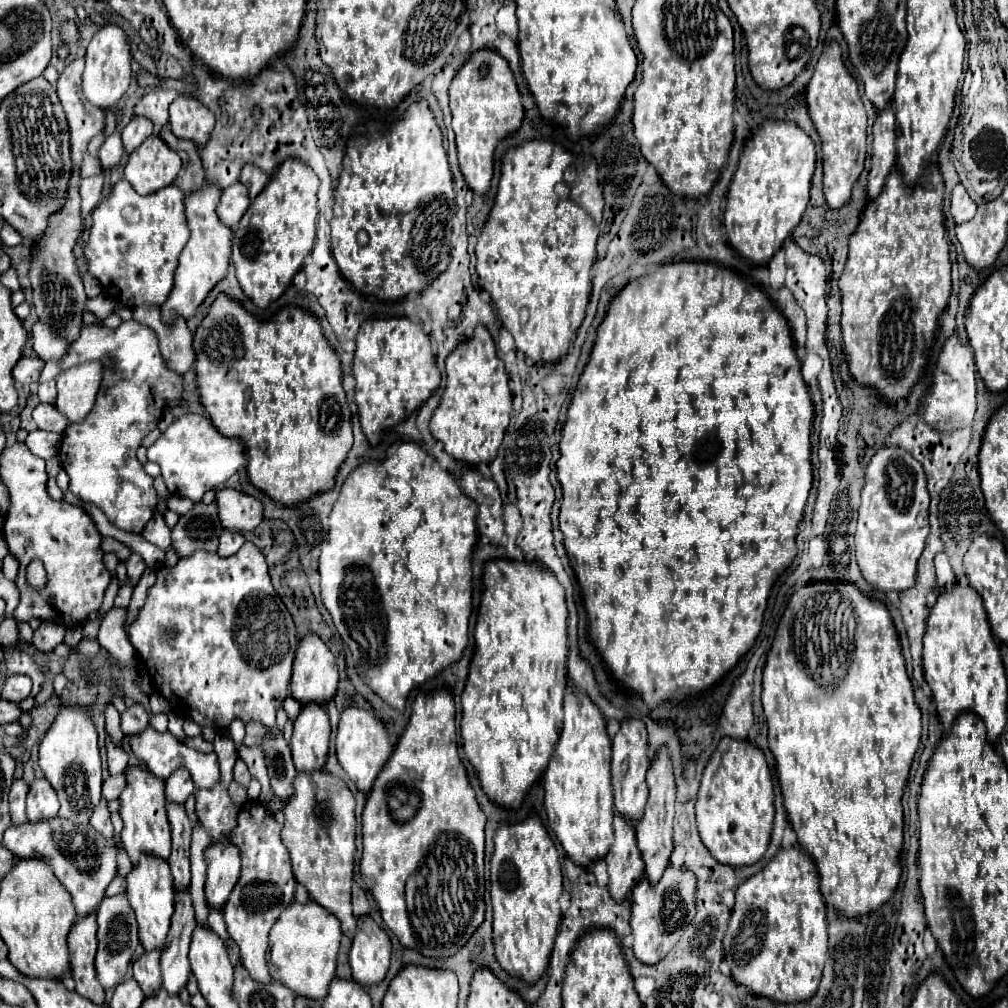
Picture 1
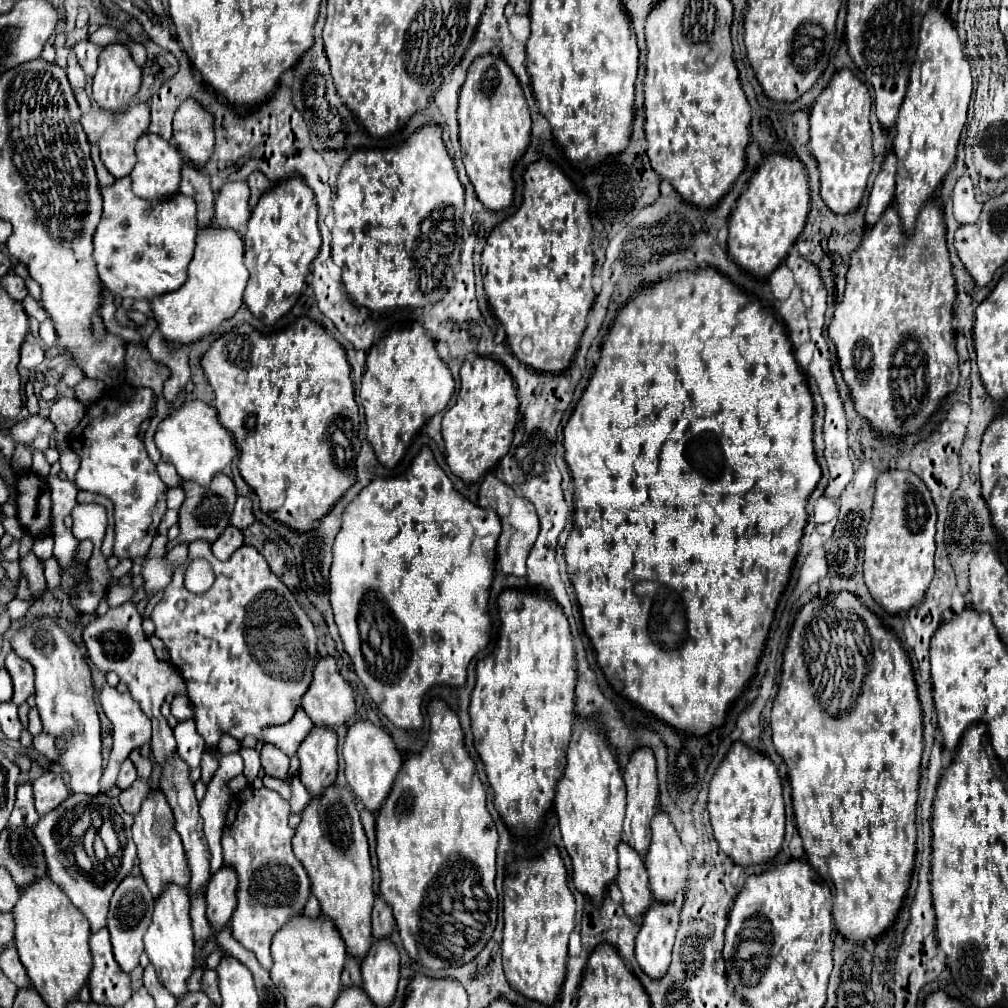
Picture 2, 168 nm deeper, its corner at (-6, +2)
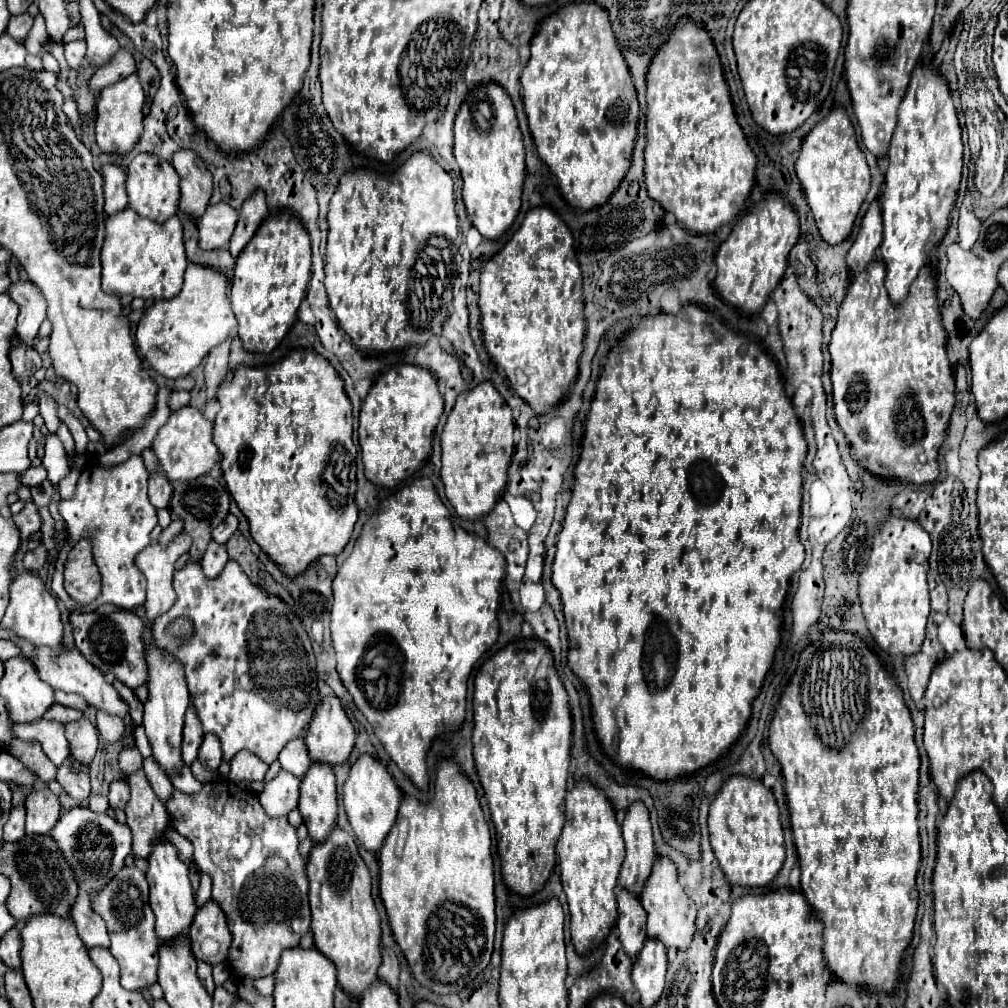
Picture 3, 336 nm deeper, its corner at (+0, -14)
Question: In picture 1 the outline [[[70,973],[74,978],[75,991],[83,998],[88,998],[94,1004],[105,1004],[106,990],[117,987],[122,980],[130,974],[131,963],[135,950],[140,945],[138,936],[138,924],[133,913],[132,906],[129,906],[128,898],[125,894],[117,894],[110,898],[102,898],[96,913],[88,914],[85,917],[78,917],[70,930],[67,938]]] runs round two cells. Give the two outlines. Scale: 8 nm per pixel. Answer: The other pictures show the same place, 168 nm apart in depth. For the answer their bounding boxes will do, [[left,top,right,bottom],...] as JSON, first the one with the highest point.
[[94,893,140,991],[67,913,106,1005]]

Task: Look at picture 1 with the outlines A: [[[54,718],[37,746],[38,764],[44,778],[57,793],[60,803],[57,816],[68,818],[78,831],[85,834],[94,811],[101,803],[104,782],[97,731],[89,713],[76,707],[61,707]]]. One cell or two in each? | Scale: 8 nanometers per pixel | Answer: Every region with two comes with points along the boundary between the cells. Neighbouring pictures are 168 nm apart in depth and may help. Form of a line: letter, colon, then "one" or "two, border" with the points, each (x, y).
A: one

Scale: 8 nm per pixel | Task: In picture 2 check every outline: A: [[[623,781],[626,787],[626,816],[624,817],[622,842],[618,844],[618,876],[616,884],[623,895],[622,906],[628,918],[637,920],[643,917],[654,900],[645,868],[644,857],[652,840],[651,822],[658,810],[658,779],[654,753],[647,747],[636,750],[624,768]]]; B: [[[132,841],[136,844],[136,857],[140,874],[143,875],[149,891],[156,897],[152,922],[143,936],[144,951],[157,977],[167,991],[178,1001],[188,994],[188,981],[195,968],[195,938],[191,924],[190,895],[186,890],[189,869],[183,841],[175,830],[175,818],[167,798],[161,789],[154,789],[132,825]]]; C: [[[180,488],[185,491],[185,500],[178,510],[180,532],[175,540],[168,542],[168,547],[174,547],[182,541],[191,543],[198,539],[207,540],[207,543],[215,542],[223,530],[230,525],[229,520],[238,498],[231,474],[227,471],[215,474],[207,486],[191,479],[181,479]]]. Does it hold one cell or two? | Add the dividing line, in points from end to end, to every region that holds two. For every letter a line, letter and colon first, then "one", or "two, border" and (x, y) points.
A: two, border (622, 841), (624, 840), (643, 857)
B: two, border (185, 888), (172, 884), (156, 897)
C: one

